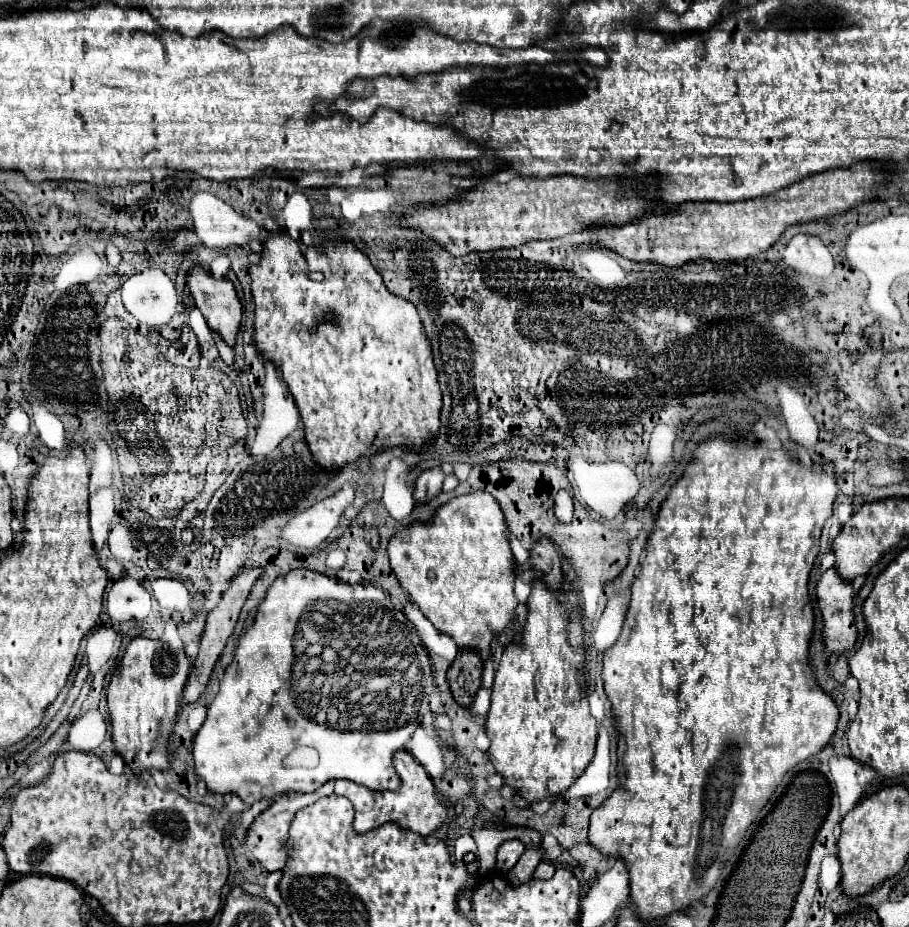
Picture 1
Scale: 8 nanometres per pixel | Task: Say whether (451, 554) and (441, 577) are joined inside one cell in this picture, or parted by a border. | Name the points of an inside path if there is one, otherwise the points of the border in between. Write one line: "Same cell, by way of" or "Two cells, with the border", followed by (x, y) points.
Same cell, by way of (449, 567)

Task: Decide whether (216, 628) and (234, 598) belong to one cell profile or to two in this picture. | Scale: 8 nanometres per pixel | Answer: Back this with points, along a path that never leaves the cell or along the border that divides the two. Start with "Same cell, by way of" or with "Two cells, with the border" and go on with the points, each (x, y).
Same cell, by way of (225, 612)

